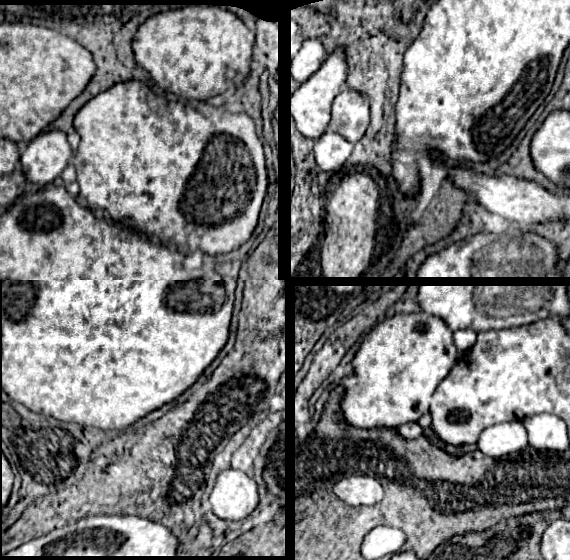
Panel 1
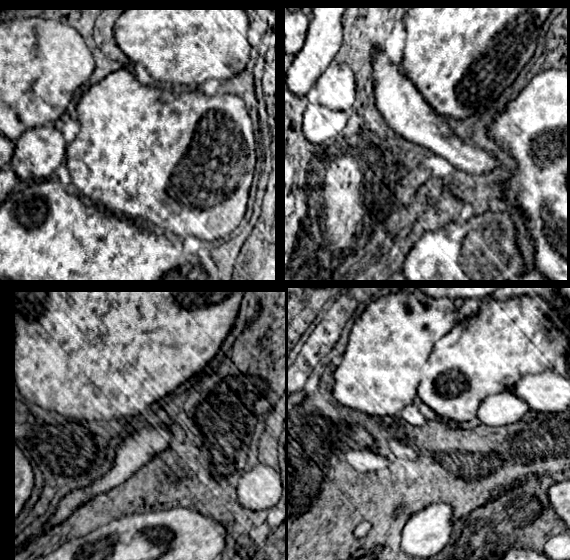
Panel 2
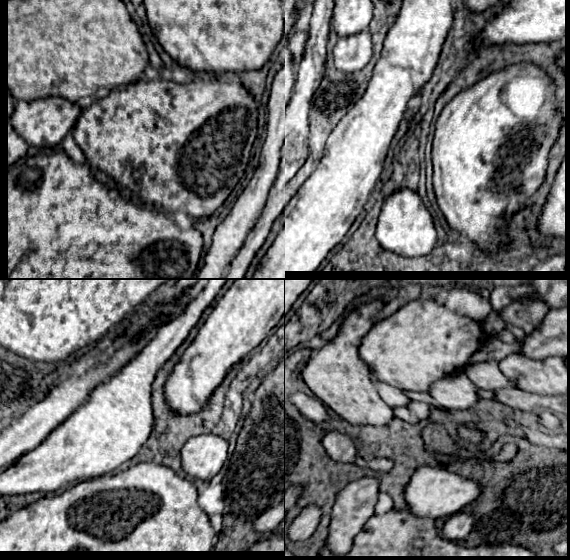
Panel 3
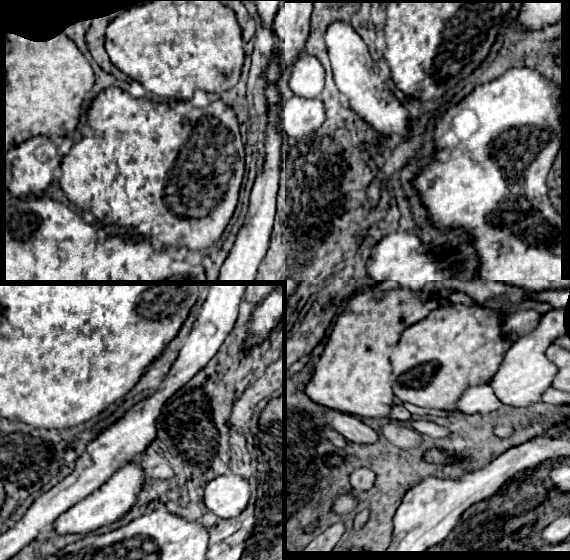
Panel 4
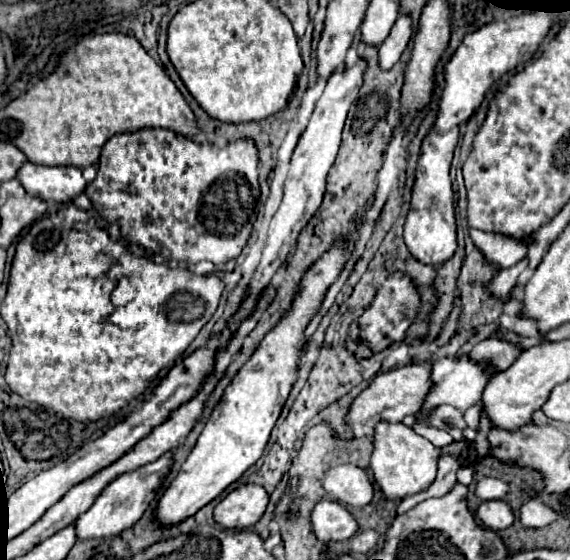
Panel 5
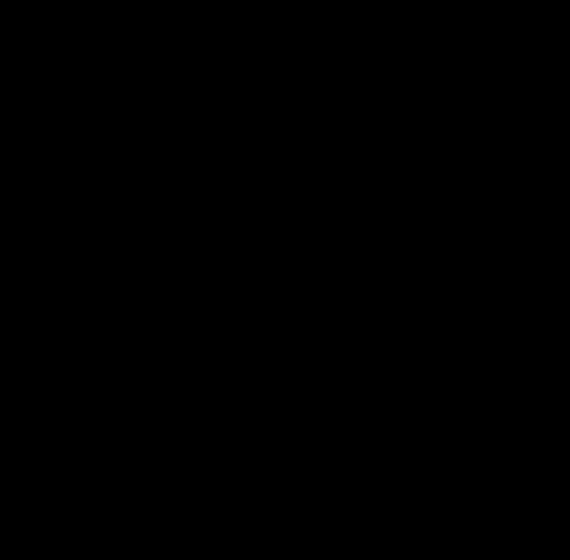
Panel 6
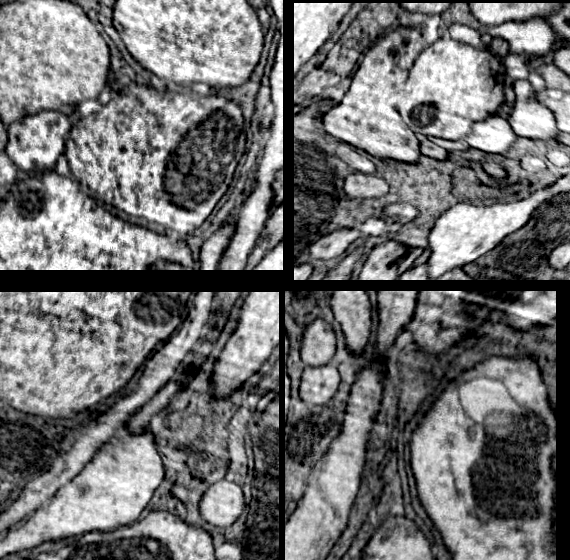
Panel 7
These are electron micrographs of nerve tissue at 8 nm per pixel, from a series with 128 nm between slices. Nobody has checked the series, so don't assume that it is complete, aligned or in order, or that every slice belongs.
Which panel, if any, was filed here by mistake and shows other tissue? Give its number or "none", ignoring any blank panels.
none

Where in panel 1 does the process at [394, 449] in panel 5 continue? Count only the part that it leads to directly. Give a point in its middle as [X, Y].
[399, 364]

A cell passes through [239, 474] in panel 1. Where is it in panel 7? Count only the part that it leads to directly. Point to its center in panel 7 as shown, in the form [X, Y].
[225, 502]

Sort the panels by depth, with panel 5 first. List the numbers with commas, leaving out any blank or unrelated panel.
5, 3, 7, 4, 2, 1

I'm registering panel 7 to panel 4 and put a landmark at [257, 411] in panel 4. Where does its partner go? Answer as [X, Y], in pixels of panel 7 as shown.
[261, 410]

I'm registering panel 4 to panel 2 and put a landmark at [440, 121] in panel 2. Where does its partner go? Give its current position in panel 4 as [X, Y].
[413, 120]

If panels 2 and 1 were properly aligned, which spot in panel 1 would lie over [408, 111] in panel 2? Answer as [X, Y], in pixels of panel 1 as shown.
[419, 135]

